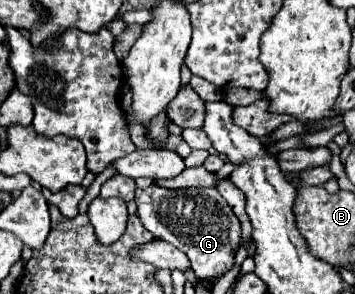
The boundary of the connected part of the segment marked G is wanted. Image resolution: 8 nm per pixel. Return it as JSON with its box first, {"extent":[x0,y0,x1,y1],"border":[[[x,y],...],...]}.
{"extent":[134,186,240,278],"border":[[[148,186],[146,190],[136,190],[134,198],[138,206],[138,218],[150,230],[158,240],[166,240],[174,244],[178,250],[182,250],[192,264],[192,270],[198,278],[212,278],[212,276],[222,276],[234,266],[234,256],[232,250],[236,244],[240,244],[240,220],[234,216],[232,208],[228,202],[220,196],[216,188],[178,188],[178,190],[168,190],[162,186]]]}

